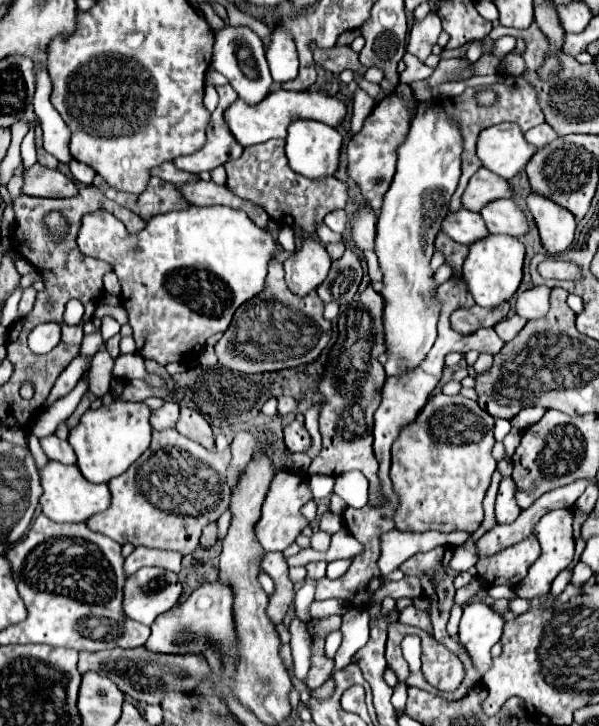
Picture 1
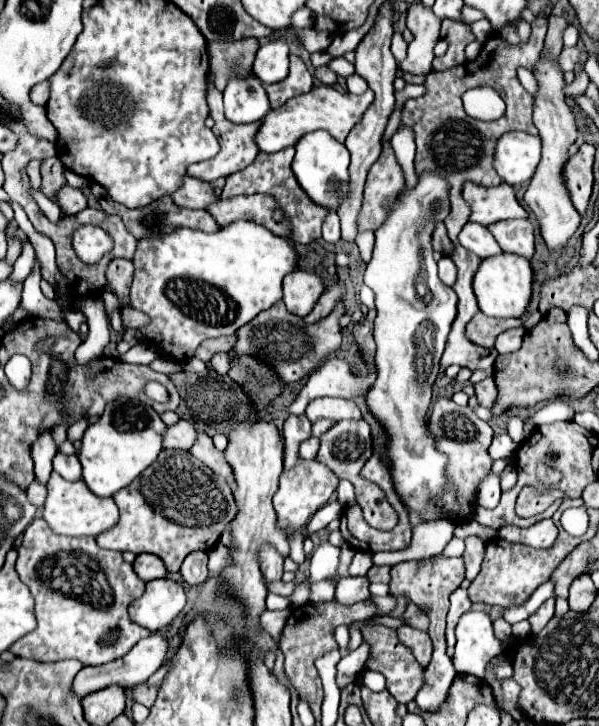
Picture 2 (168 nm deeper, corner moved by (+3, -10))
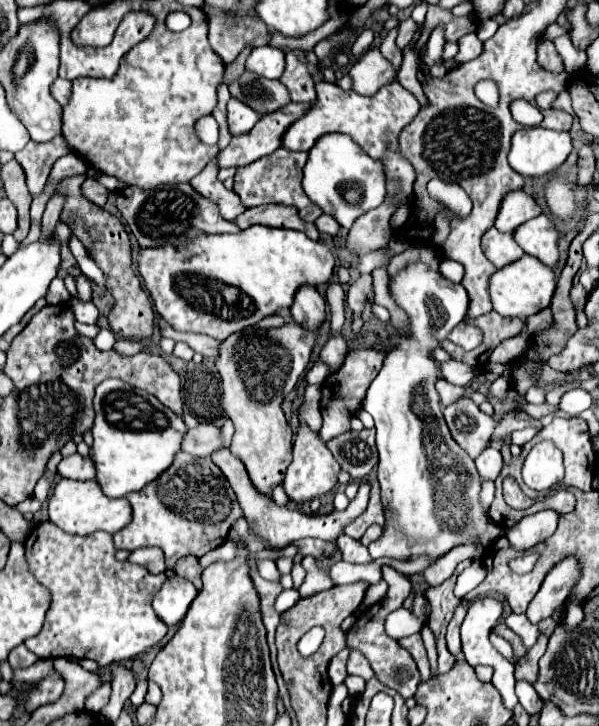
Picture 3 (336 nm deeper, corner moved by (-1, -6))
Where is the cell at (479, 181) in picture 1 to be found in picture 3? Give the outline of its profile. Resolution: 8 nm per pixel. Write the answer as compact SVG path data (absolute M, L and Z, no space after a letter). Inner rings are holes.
M524 190L508 192L508 196L504 196L504 200L500 204L500 212L496 214L494 228L498 228L500 232L512 234L516 230L516 226L524 224L526 220L530 220L538 214L542 214L542 210L530 194L526 194Z

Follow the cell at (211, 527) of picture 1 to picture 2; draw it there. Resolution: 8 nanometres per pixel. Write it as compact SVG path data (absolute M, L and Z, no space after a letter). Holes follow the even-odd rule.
M192 552L184 562L182 562L182 580L190 586L198 586L202 582L206 582L208 578L208 568L206 568L206 562L208 562L208 556L206 552Z

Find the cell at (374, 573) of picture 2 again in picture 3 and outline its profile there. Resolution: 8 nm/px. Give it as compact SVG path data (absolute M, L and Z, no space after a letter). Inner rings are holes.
M382 566L382 578L388 582L388 594L386 594L378 604L370 606L368 612L362 612L362 614L358 616L356 624L354 624L354 626L350 628L350 632L346 634L346 644L348 644L350 648L360 650L360 652L368 658L368 662L370 662L370 666L372 666L376 678L378 678L384 686L394 688L402 698L412 698L412 696L416 694L418 684L420 684L420 672L418 672L418 668L416 668L416 662L414 662L414 658L398 644L398 640L390 638L390 636L386 634L386 630L384 630L384 620L386 620L386 616L388 616L390 612L402 607L404 600L410 596L410 592L412 592L412 586L410 586L408 576L404 576L402 572L394 570L392 566Z

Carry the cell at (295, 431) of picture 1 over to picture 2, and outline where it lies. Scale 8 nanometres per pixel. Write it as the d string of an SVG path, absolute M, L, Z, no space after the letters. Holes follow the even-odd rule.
M308 438L304 444L300 444L300 456L312 460L316 458L316 452L318 452L318 438Z

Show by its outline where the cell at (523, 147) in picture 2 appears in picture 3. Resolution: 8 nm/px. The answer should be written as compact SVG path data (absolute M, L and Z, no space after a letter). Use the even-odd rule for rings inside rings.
M540 126L522 128L512 136L508 162L524 178L536 178L556 170L570 154L572 138L568 132L546 130Z

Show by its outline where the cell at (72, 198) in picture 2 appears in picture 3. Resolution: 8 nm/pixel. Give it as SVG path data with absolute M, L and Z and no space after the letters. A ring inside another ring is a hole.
M86 178L86 182L82 184L82 192L84 192L84 198L88 198L92 204L96 204L100 208L104 206L104 202L106 202L106 198L110 194L102 184L98 184L92 178Z

